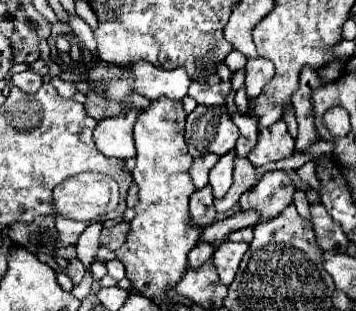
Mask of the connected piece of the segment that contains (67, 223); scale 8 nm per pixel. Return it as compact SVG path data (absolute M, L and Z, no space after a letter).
M58 215L58 223L56 223L56 229L60 231L58 249L68 247L68 245L76 245L78 237L82 235L82 231L86 227L88 227L88 223L84 223L84 221L74 221L74 219L68 219L68 217Z

